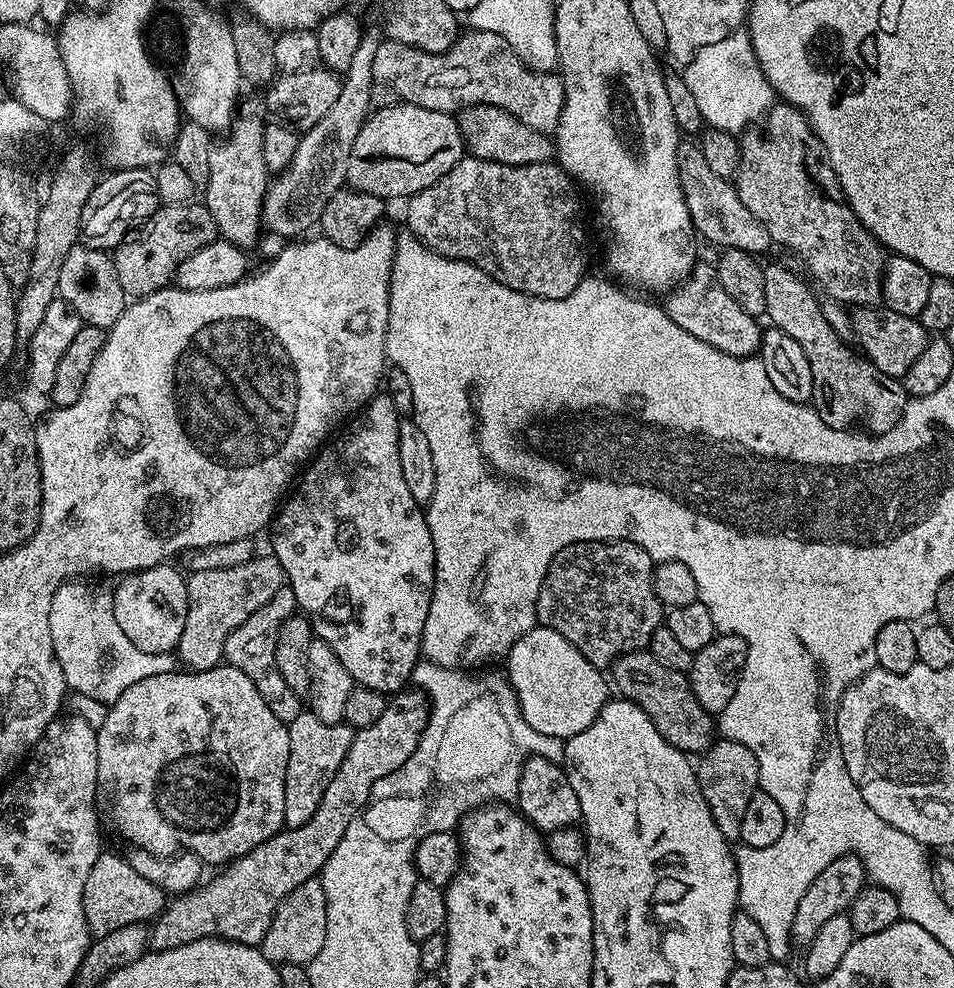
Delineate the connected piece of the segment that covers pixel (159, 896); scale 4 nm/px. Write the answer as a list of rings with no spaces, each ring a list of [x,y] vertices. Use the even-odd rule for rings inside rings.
[[[108,850],[101,851],[100,857],[90,866],[82,890],[82,910],[86,926],[93,937],[105,936],[113,930],[131,924],[148,924],[156,919],[166,903],[166,893],[154,882],[148,882],[128,864],[123,855],[111,856]]]

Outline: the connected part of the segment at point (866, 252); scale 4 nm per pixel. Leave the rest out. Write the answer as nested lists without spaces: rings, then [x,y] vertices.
[[[773,103],[768,115],[749,127],[738,141],[740,164],[734,177],[736,193],[742,206],[746,206],[746,210],[750,210],[750,214],[754,214],[754,218],[758,218],[758,222],[762,222],[762,226],[772,233],[773,245],[781,244],[789,248],[808,267],[809,274],[824,287],[828,295],[825,297],[852,308],[877,307],[884,299],[882,282],[886,249],[872,237],[870,230],[866,230],[864,223],[849,206],[826,150],[810,126],[808,117],[792,104]]]

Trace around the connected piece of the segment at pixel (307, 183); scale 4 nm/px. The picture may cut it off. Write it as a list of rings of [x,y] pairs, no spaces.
[[[364,35],[358,51],[354,54],[354,62],[350,62],[350,70],[343,73],[342,94],[338,94],[338,102],[334,102],[330,111],[300,136],[294,158],[290,158],[283,172],[269,183],[268,193],[264,195],[262,224],[274,235],[300,238],[311,233],[308,231],[315,229],[320,223],[322,210],[326,210],[326,202],[334,198],[338,189],[345,187],[350,150],[354,150],[354,138],[358,138],[358,130],[362,130],[372,108],[372,67],[374,54],[378,54],[378,46],[382,42],[381,37],[377,36]]]

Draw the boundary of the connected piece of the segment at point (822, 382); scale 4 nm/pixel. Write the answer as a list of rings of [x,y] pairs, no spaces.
[[[784,264],[767,265],[764,268],[764,286],[766,293],[766,310],[764,316],[771,327],[782,330],[802,346],[806,358],[810,361],[810,370],[814,374],[814,394],[810,404],[816,409],[818,418],[826,422],[831,428],[846,428],[849,430],[863,430],[868,434],[879,434],[894,427],[902,418],[904,408],[909,402],[909,395],[904,391],[903,383],[890,374],[882,374],[882,370],[874,367],[868,359],[848,349],[849,345],[826,322],[822,314],[822,303],[816,300],[814,293],[808,289],[807,284],[800,280],[796,272],[791,272]]]

